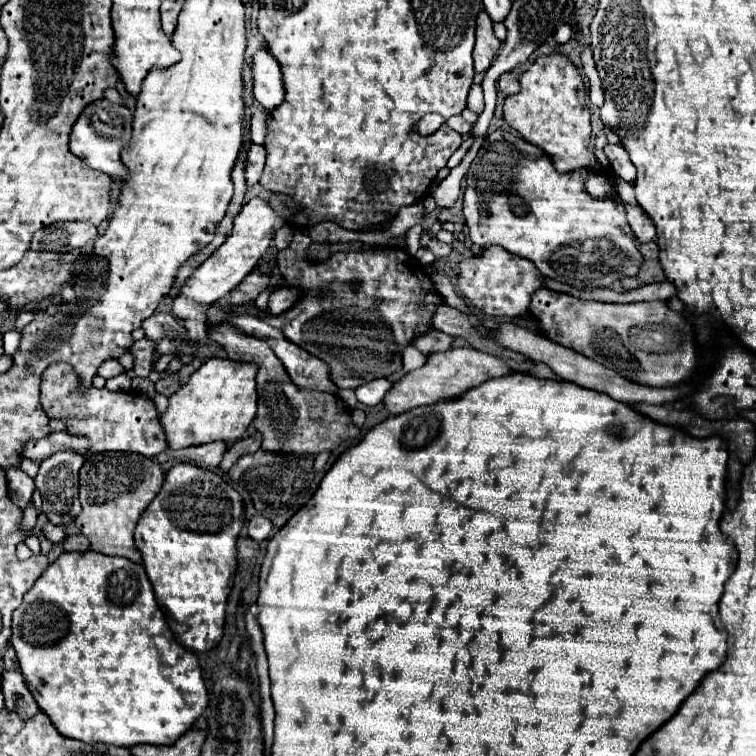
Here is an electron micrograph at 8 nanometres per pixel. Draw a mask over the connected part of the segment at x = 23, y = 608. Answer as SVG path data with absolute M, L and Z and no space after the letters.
M96 551L86 553L62 553L50 567L42 573L42 577L36 581L36 585L24 595L24 603L16 609L12 617L12 639L10 645L14 647L18 655L18 663L22 669L22 675L26 679L26 685L30 693L34 695L38 707L50 717L54 727L60 735L78 739L82 743L108 743L116 747L134 747L140 743L152 743L152 745L172 745L180 735L190 731L190 727L196 723L196 719L204 713L208 707L208 691L202 679L202 669L198 663L198 657L184 649L168 629L164 621L164 613L160 611L156 597L152 593L152 585L146 577L146 571L142 565L132 563L124 557L110 557L100 555Z

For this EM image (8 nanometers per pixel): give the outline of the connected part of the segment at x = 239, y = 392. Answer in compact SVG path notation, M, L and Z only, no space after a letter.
M222 357L208 359L190 375L188 383L168 399L168 409L160 417L168 445L182 449L212 441L238 441L256 415L256 399L256 363Z

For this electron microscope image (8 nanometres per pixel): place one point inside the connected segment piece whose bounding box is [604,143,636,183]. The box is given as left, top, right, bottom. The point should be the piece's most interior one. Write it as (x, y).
(623, 167)

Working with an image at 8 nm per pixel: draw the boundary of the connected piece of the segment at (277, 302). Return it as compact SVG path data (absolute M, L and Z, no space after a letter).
M282 287L270 293L270 301L268 301L268 313L272 315L280 315L286 309L290 309L294 303L298 301L298 291L290 289L290 287Z

